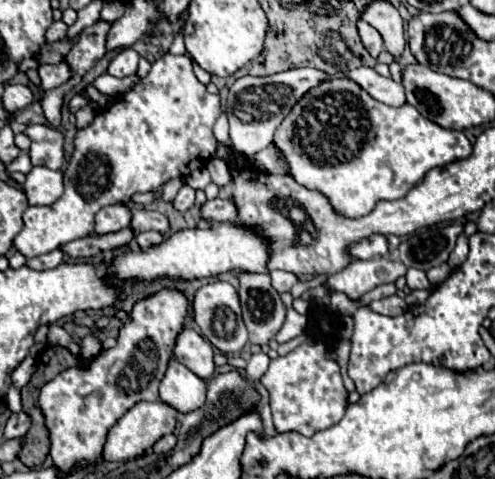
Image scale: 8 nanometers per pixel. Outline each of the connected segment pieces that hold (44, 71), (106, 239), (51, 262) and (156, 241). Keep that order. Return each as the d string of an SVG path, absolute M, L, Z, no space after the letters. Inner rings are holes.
M60 61L56 65L40 65L38 73L42 79L44 91L48 91L52 87L60 87L60 83L66 83L72 77L72 71L68 71L68 63L64 63L64 61Z
M132 227L120 229L116 233L108 233L108 235L88 235L84 239L66 243L62 249L70 255L70 257L96 257L102 251L112 251L118 249L126 243L130 243L134 239L134 231Z
M58 247L56 251L50 251L46 255L30 259L26 265L32 267L32 269L54 269L54 267L58 267L62 263L62 259L64 259L64 251Z
M142 231L142 233L136 237L136 241L138 241L138 245L140 245L142 249L148 249L148 247L160 245L160 243L164 241L164 237L162 237L160 233L156 233L156 231Z

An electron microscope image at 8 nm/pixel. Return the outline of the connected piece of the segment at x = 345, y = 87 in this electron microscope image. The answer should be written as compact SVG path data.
M328 79L320 83L320 87L312 87L276 129L274 145L280 155L284 155L288 173L306 189L326 195L332 209L348 219L368 215L382 199L392 201L404 197L430 169L466 159L472 153L472 145L462 131L450 131L432 123L408 103L402 107L388 107L372 99L372 95L352 83L352 79Z

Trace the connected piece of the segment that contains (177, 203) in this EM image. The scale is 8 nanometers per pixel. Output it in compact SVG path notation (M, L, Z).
M184 185L184 187L178 191L176 199L174 199L174 207L176 207L178 211L186 211L186 209L190 209L192 205L194 205L194 189L192 189L190 185Z

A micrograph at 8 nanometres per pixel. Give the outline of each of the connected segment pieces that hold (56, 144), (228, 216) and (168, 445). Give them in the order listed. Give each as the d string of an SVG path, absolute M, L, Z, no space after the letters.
M28 125L24 133L32 139L30 159L32 165L44 165L60 169L64 165L64 135L60 129L50 125Z
M212 199L212 201L206 201L202 207L200 207L200 215L202 219L210 221L210 223L224 223L224 221L232 221L236 219L236 205L230 201L230 199Z
M164 435L164 437L160 437L160 439L156 441L154 451L156 451L156 453L168 453L168 451L174 449L174 445L176 445L176 435Z

